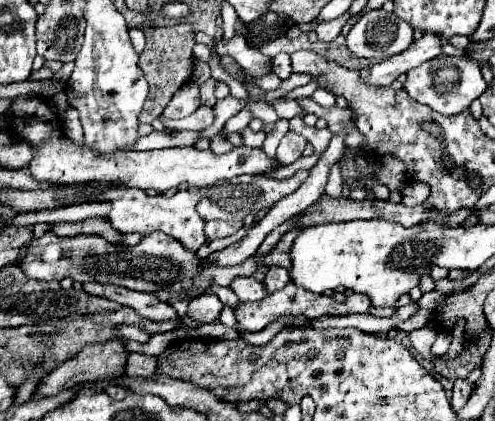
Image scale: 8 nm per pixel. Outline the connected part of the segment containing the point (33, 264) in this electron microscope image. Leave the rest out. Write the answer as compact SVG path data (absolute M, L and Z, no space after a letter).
M289 221L279 225L275 231L271 231L265 241L261 243L259 251L249 257L245 263L235 267L201 267L201 259L195 257L193 251L187 251L181 243L177 243L173 237L165 233L151 233L145 235L143 241L135 247L121 247L111 245L103 237L97 235L77 235L77 237L57 237L55 233L47 231L43 237L33 239L29 247L25 247L25 259L21 259L19 269L29 279L41 279L41 281L61 281L65 277L71 277L79 283L113 283L119 287L135 289L135 291L157 291L157 289L169 289L169 291L185 291L185 289L197 289L203 291L209 285L229 285L235 277L249 277L259 269L261 255L269 255L277 241L283 237L283 233L289 229Z

